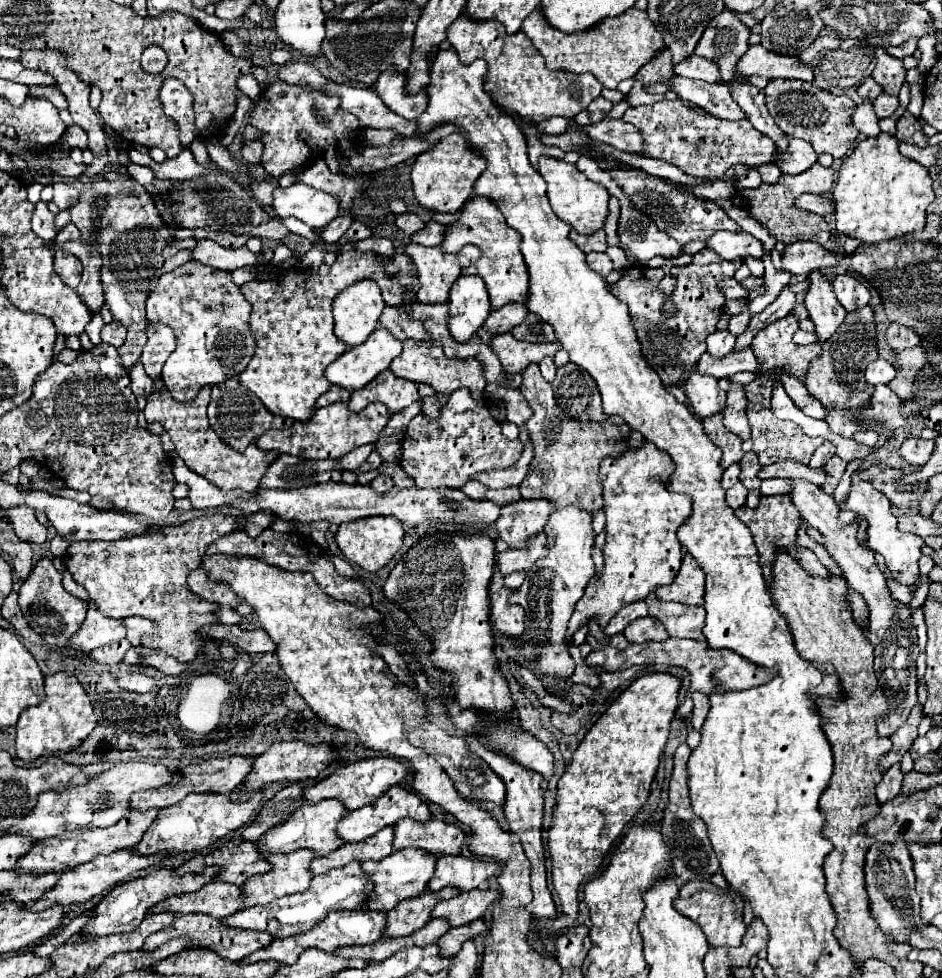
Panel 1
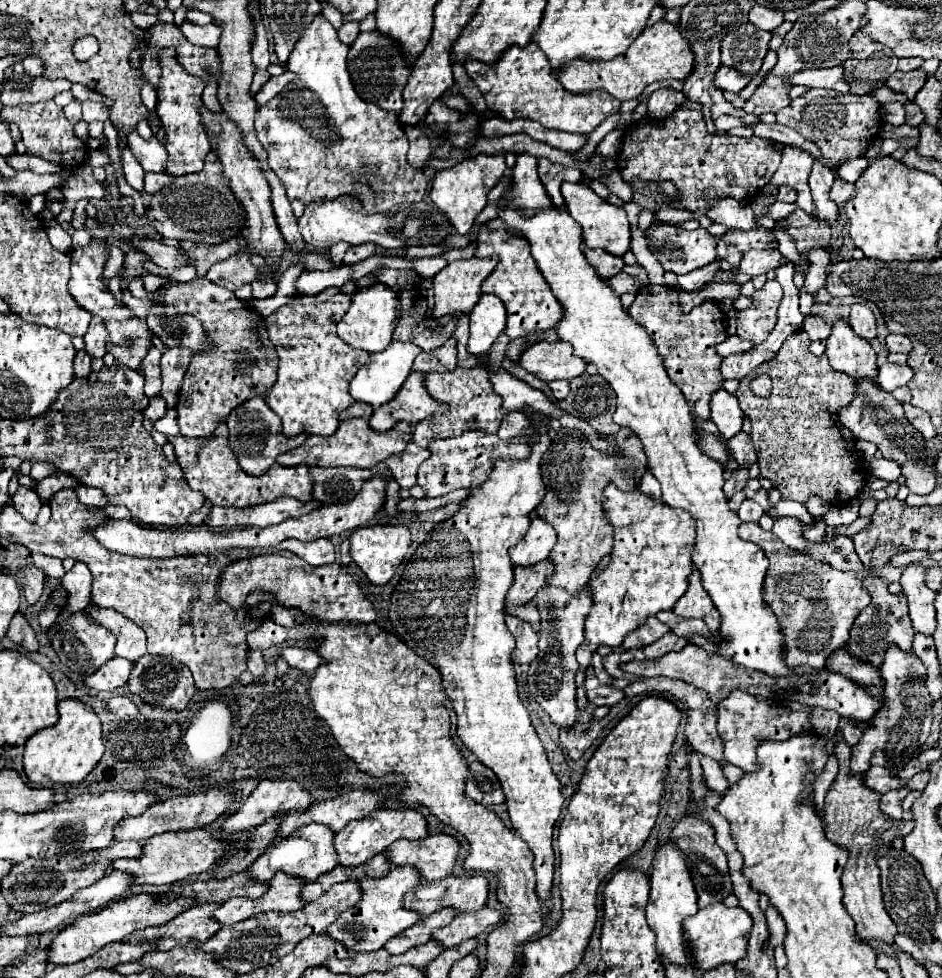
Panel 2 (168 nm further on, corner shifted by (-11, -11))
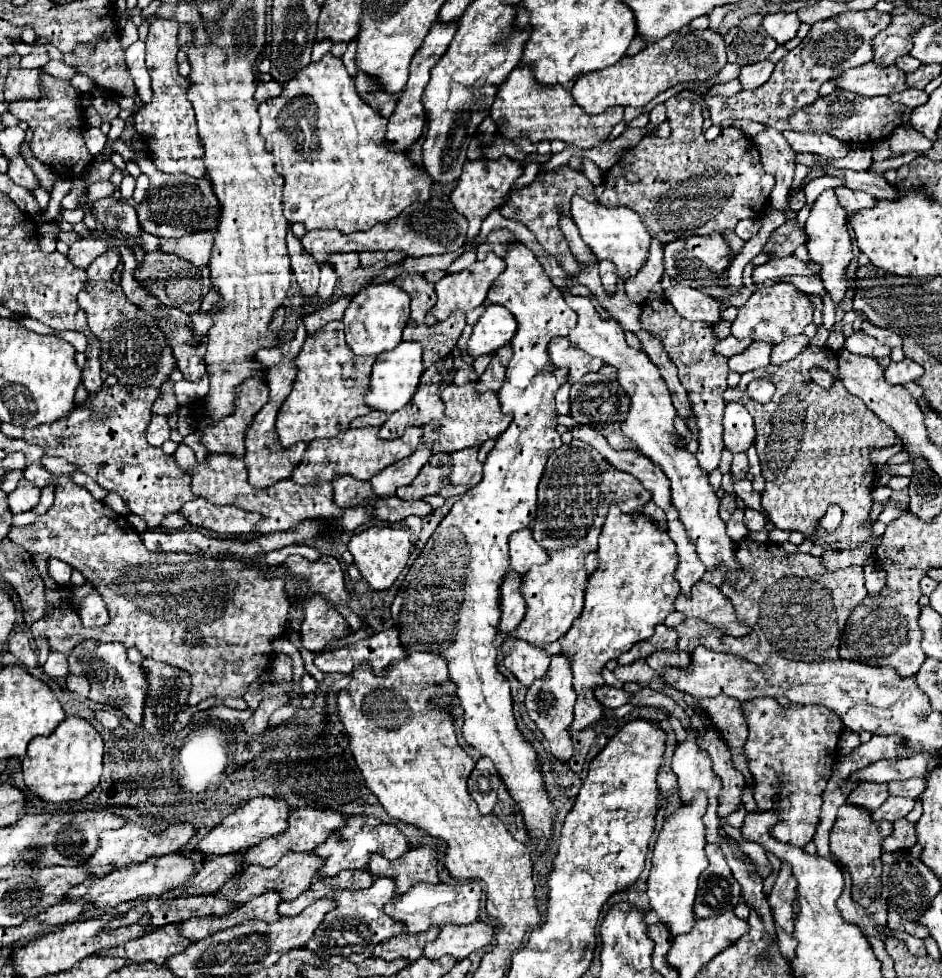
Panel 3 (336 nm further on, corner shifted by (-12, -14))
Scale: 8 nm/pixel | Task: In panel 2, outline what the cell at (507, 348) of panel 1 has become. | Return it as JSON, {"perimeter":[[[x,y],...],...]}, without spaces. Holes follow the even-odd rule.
{"perimeter":[[[537,342],[533,348],[527,348],[521,356],[521,366],[535,374],[537,378],[551,380],[573,380],[581,376],[587,368],[587,362],[573,354],[573,346],[565,342]]]}

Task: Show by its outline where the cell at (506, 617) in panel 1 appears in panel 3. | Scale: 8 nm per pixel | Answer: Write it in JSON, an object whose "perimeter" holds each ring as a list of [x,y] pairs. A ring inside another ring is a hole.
{"perimeter":[[[514,633],[506,635],[500,645],[500,653],[504,667],[514,673],[524,687],[542,677],[550,665],[550,655],[544,649],[518,639]]]}

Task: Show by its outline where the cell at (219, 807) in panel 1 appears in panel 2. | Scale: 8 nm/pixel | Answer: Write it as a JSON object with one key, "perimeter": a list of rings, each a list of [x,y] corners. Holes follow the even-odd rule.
{"perimeter":[[[195,828],[183,832],[163,832],[159,836],[149,838],[143,844],[143,852],[139,858],[117,858],[113,860],[111,870],[121,870],[133,876],[131,884],[175,884],[185,880],[191,874],[201,874],[209,870],[215,860],[223,858],[227,850],[227,842],[213,840],[209,828]]]}

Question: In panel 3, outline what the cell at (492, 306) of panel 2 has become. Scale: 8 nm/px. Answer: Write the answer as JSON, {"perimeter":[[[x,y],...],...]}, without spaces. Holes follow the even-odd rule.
{"perimeter":[[[490,303],[484,315],[472,329],[472,337],[468,341],[468,355],[474,359],[478,355],[490,355],[502,345],[510,343],[516,331],[516,319],[502,305]]]}

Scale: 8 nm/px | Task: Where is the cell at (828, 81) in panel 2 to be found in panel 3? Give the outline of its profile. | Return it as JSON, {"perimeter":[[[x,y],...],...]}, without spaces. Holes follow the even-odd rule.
{"perimeter":[[[864,63],[854,69],[846,69],[840,77],[836,77],[832,83],[836,83],[838,89],[852,91],[864,97],[876,97],[876,95],[890,95],[906,89],[904,73],[898,71],[896,65],[884,69],[874,67],[872,63]]]}

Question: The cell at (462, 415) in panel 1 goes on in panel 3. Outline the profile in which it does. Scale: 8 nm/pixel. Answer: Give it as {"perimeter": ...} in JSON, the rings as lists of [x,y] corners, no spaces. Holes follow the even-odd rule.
{"perimeter":[[[466,447],[450,455],[450,485],[464,485],[468,489],[476,487],[482,479],[482,463],[478,461],[480,447]]]}

